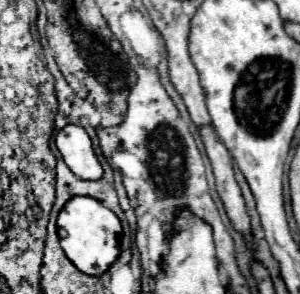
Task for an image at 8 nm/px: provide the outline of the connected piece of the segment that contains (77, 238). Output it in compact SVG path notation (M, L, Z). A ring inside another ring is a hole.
M90 196L70 198L70 202L66 202L62 212L58 214L56 224L64 254L80 272L90 276L102 276L110 268L110 264L114 264L114 260L118 258L120 254L118 234L122 232L122 224L118 216L112 210L104 208L98 200Z

